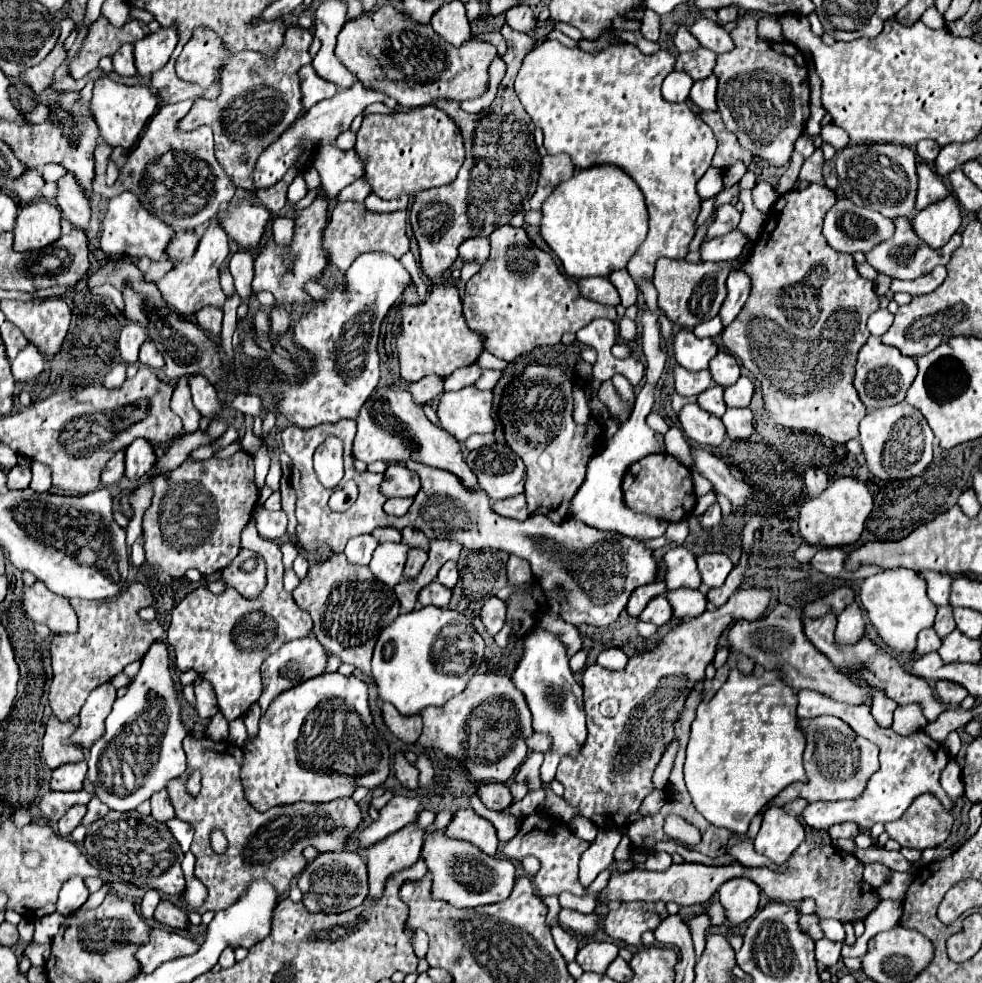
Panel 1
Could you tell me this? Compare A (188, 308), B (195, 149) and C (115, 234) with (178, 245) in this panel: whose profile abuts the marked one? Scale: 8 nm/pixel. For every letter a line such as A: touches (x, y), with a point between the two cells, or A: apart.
A: touches (191, 255)
B: touches (184, 229)
C: touches (169, 241)

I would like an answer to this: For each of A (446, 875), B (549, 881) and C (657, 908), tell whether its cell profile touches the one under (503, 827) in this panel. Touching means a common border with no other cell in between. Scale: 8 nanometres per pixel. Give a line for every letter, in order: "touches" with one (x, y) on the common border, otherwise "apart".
A: apart
B: touches (515, 833)
C: apart

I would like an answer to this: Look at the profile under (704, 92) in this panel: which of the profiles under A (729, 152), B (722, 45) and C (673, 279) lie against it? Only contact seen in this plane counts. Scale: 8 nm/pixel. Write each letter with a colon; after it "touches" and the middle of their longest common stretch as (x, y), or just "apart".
A: touches (708, 110)
B: apart
C: apart

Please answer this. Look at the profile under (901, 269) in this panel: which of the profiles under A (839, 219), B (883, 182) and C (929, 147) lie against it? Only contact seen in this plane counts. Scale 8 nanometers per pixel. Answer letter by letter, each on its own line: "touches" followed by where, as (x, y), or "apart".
A: touches (885, 239)
B: touches (903, 216)
C: apart

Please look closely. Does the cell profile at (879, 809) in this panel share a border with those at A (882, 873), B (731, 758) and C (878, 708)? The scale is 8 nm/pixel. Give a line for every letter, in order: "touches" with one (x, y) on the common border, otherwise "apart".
A: apart
B: touches (797, 705)
C: touches (876, 720)

